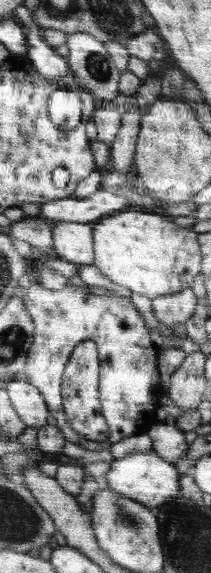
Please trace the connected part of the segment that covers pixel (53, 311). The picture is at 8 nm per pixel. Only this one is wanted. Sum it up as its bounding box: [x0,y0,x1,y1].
[24,280,166,451]

